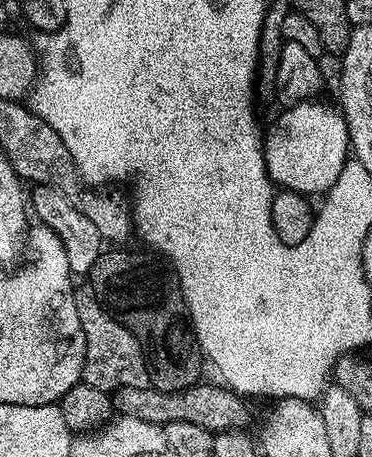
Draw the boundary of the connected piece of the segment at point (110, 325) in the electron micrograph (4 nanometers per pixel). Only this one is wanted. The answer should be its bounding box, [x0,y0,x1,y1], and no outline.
[74,283,149,394]

